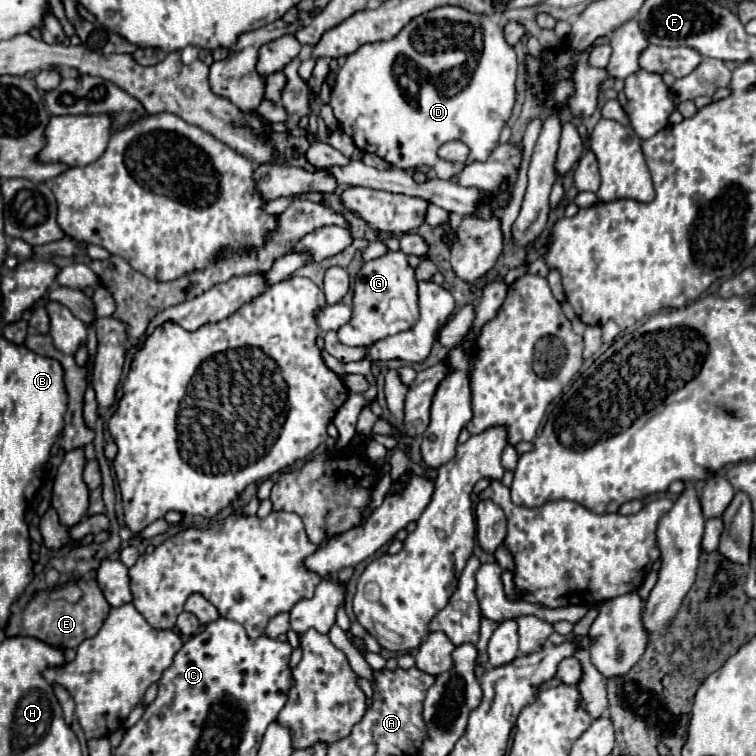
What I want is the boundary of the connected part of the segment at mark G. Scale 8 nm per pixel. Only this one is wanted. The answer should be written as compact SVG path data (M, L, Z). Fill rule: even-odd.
M387 251L383 257L365 263L357 273L353 285L353 315L351 321L337 331L337 335L343 345L369 347L379 339L411 329L417 319L419 319L419 309L417 309L415 271L413 267L409 267L407 255L403 251ZM393 299L405 301L409 311L389 311Z

